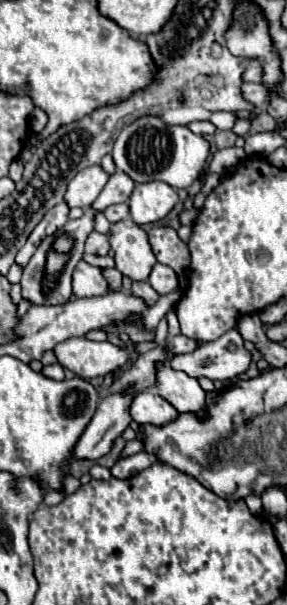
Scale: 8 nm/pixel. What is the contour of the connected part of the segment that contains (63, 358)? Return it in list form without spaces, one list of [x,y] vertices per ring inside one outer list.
[[[69,338],[57,344],[53,352],[61,366],[69,368],[79,378],[91,380],[123,368],[129,360],[137,356],[137,346],[133,342],[125,346],[115,346],[107,340],[93,342],[87,338]]]

